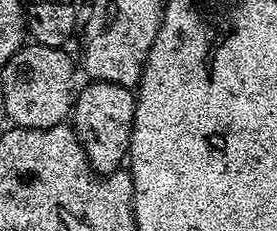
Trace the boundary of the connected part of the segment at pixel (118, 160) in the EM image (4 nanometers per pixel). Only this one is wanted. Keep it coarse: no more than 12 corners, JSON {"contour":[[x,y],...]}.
{"contour":[[80,87],[73,127],[91,169],[118,172],[131,151],[136,93]]}

